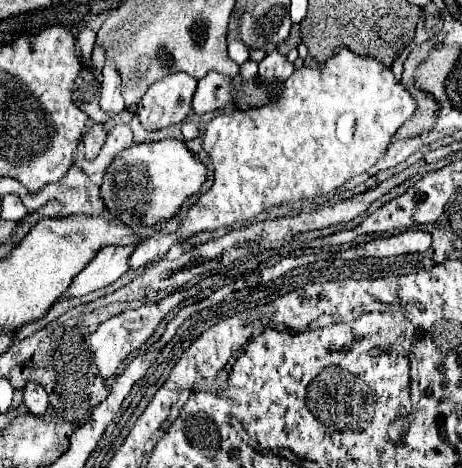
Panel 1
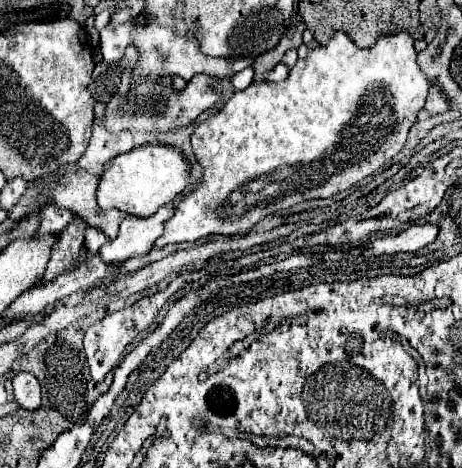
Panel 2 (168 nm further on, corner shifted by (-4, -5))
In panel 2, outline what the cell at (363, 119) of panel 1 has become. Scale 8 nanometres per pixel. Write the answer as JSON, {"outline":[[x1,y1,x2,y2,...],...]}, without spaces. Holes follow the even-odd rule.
{"outline":[[334,33,328,45,316,47,304,61,298,59,290,69,288,81,252,83,248,89,234,93,218,115,196,125,192,149,204,169,202,183,178,203,174,217,164,223,164,233,154,247,194,243,208,235,242,235,278,209,310,199,326,199,350,189,404,147,406,135,424,107,428,87,416,65,414,39,408,33,384,35,370,49,358,49,346,33]]}

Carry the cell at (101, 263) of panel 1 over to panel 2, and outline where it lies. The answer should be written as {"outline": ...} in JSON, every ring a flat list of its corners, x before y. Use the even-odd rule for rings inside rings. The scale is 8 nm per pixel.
{"outline":[[174,207,160,209,154,217,140,219,140,217,126,217,120,223,118,237,114,241,106,241,98,255,106,265,122,265,128,259,146,255,156,237,164,229,164,221,168,221,174,215]]}

